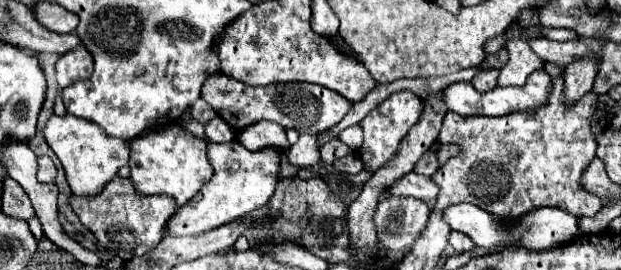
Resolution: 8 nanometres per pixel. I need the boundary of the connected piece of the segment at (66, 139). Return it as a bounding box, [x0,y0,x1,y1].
[44,114,130,196]

